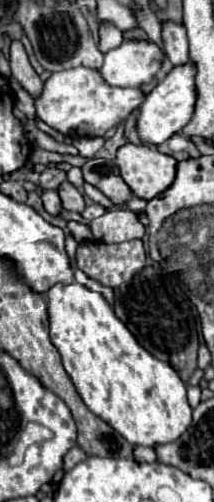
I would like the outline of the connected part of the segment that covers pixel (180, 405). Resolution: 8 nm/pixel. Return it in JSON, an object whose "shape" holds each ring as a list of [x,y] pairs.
{"shape":[[[54,284],[46,298],[52,344],[58,348],[64,370],[74,382],[76,392],[80,394],[84,404],[120,436],[124,436],[132,446],[156,448],[160,444],[176,442],[192,424],[192,408],[186,400],[186,384],[180,380],[174,368],[146,352],[134,340],[132,332],[114,316],[114,310],[98,292],[90,292],[86,286],[80,284]]]}

